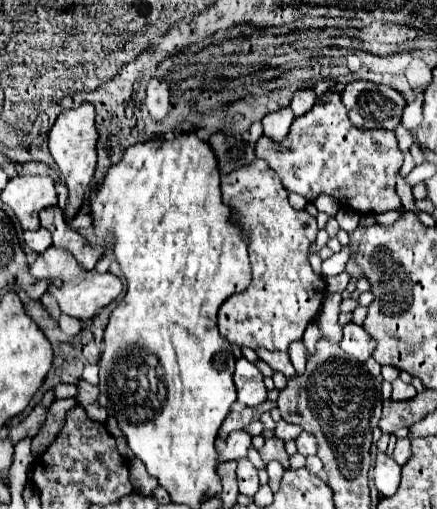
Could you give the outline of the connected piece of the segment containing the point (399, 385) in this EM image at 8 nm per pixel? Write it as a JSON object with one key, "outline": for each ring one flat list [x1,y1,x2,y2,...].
{"outline":[[395,379,393,381,393,399,395,401,407,401,407,399,411,399,411,397,415,397,415,387,413,385,407,385,407,383,403,383,401,379]]}

